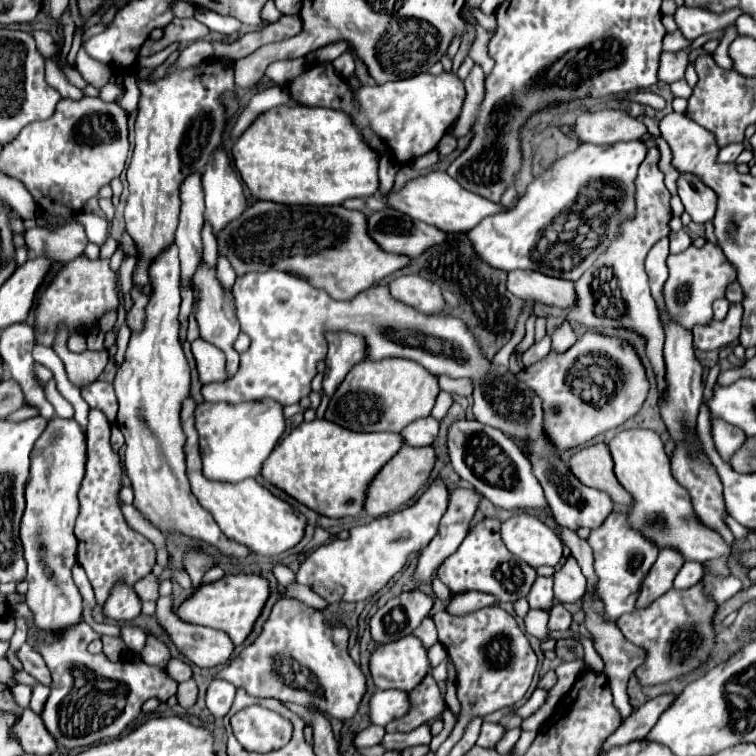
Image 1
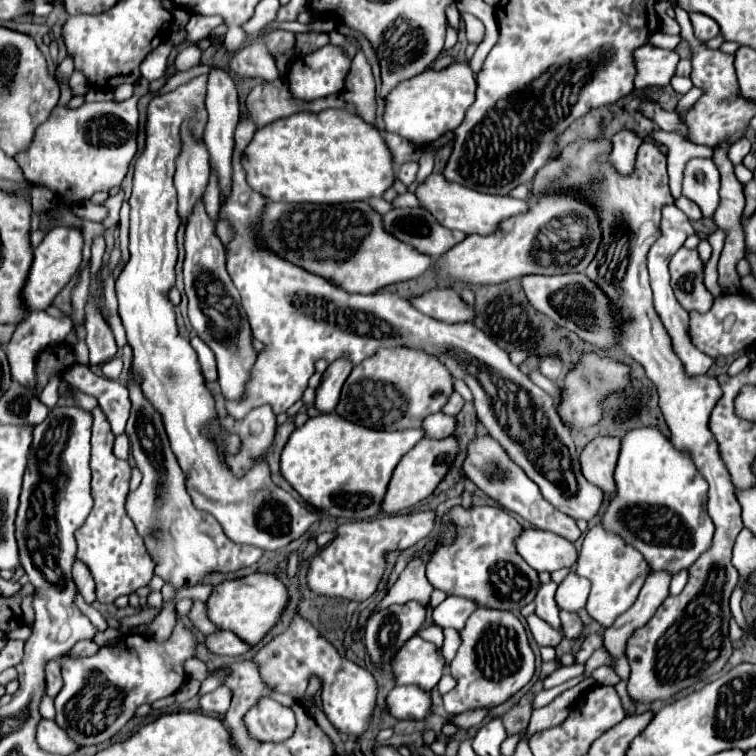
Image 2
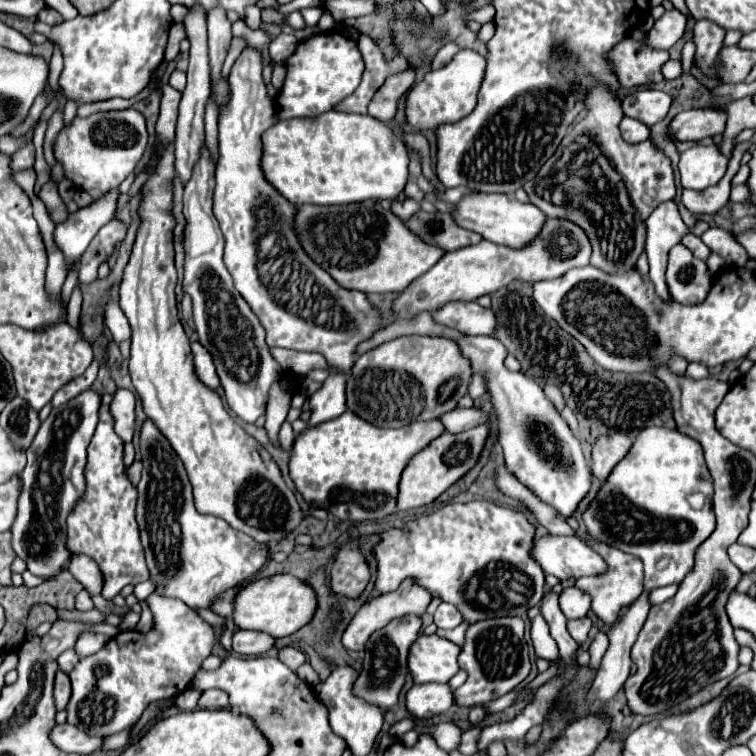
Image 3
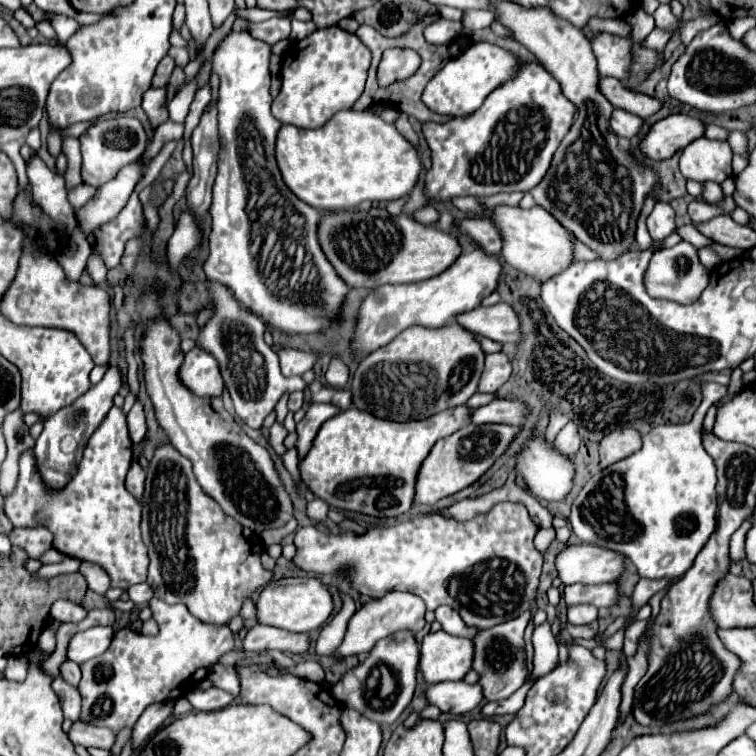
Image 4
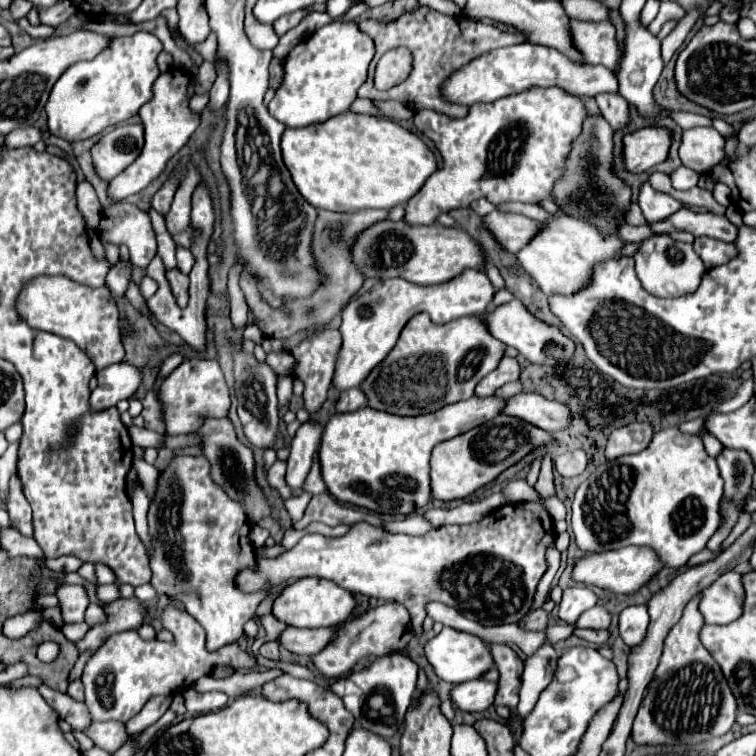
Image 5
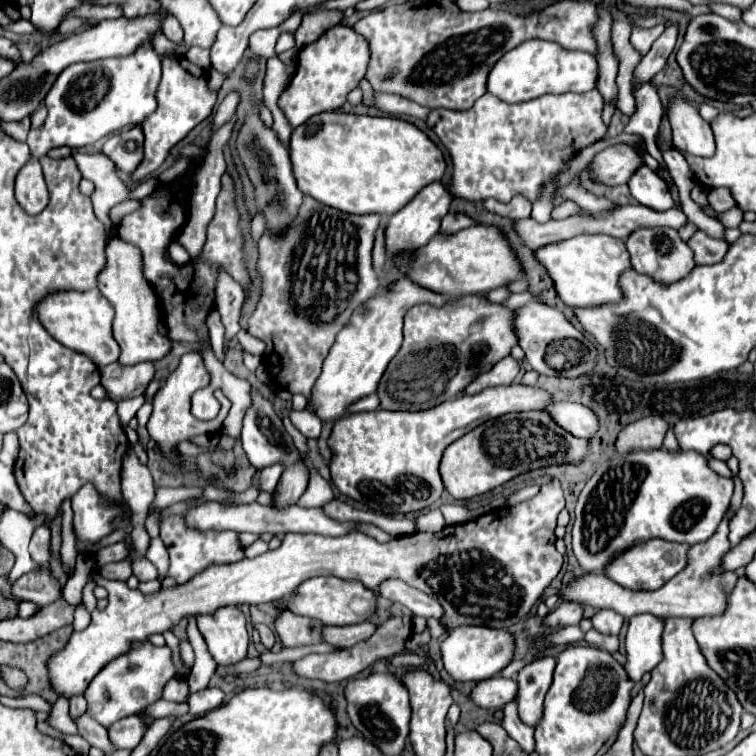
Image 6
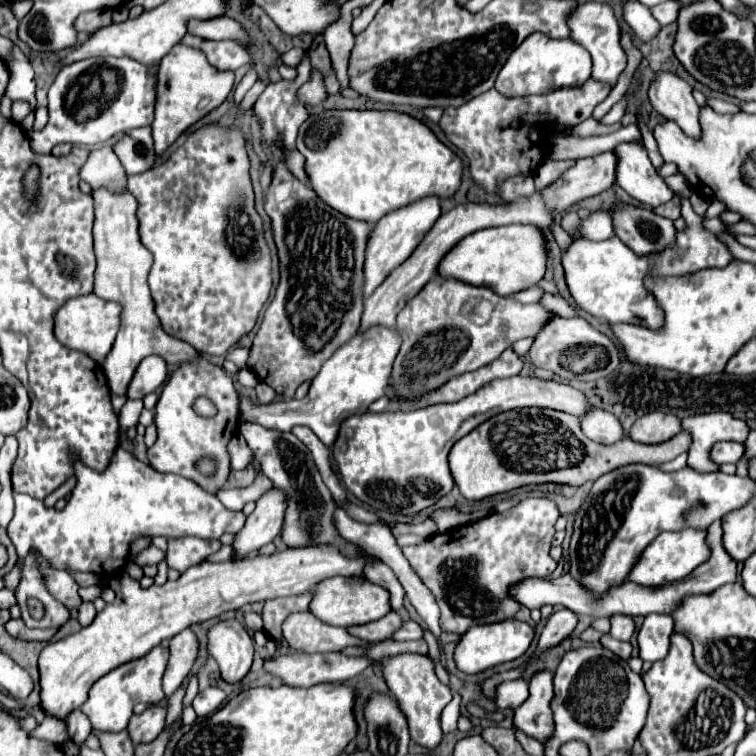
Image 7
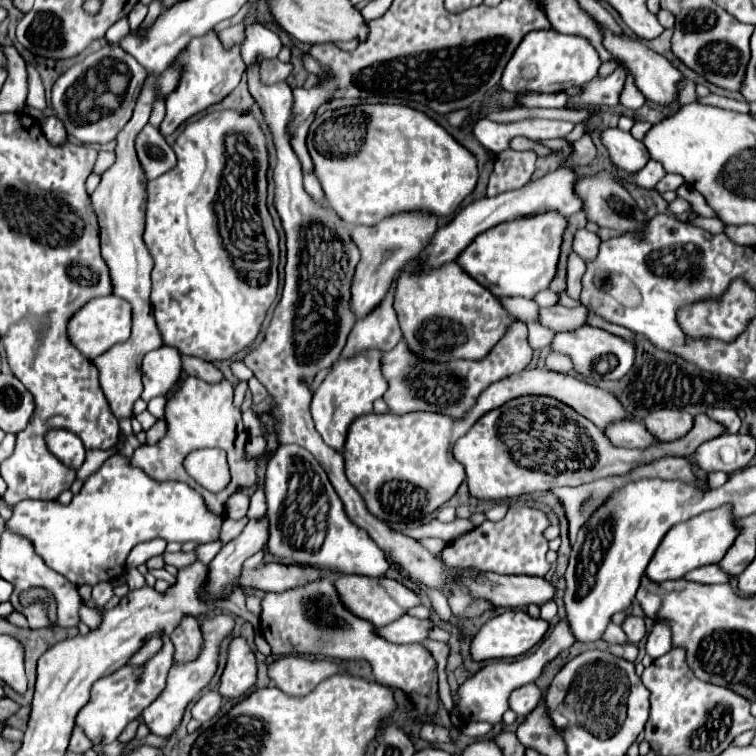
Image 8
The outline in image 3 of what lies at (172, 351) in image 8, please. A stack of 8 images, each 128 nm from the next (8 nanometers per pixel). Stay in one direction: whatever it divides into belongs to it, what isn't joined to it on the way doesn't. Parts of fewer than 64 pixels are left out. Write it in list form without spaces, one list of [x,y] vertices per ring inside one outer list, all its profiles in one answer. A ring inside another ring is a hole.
[[[86,390],[70,402],[52,408],[50,416],[42,422],[38,434],[28,448],[28,464],[22,472],[22,490],[18,496],[18,512],[12,532],[12,546],[34,576],[54,580],[68,564],[70,550],[66,548],[66,518],[72,514],[78,500],[86,492],[86,448],[98,424],[100,396]]]

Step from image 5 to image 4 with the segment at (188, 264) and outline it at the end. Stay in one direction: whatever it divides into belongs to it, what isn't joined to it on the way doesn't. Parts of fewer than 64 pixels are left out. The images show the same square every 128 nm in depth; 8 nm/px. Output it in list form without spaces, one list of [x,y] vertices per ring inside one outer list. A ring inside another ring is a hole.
[[[230,32],[222,44],[214,52],[214,72],[220,76],[220,98],[218,98],[218,132],[220,132],[220,154],[218,154],[218,176],[214,182],[214,196],[210,206],[212,216],[212,234],[210,234],[210,256],[206,260],[206,276],[214,276],[214,280],[222,280],[230,284],[236,298],[256,312],[262,320],[270,324],[272,330],[278,330],[286,336],[300,334],[324,334],[340,326],[342,306],[346,302],[346,294],[350,292],[348,284],[330,268],[326,256],[318,248],[316,228],[318,220],[326,212],[318,212],[308,204],[302,204],[288,188],[282,184],[282,176],[274,158],[274,142],[280,130],[280,122],[272,116],[270,104],[270,46],[266,42],[254,40],[248,32]],[[262,238],[262,246],[270,246],[272,264],[276,264],[276,280],[274,272],[262,270],[260,254],[254,258],[252,246],[254,240]]]

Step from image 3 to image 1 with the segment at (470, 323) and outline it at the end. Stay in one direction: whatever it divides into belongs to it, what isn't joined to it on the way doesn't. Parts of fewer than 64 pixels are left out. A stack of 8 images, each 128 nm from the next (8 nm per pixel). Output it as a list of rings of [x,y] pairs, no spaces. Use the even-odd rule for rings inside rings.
[[[398,276],[388,284],[388,290],[396,300],[402,300],[424,314],[434,314],[446,308],[438,284],[422,276]]]

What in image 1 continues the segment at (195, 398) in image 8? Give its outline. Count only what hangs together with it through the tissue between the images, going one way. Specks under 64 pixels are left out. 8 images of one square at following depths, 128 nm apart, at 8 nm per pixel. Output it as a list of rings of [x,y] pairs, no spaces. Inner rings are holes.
[[[198,338],[192,342],[192,354],[196,358],[196,368],[202,384],[228,380],[226,356],[214,344],[208,344],[206,340]]]

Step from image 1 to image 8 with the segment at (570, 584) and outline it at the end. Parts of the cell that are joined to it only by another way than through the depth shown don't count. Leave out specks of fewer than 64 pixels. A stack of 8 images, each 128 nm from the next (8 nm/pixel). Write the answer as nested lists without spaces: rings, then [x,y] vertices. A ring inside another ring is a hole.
[[[722,506],[718,510],[706,510],[686,522],[680,522],[674,528],[670,528],[670,532],[662,538],[644,574],[652,582],[680,580],[686,572],[694,568],[700,568],[706,564],[718,564],[726,554],[726,550],[730,548],[730,544],[734,542],[734,532],[736,532],[736,526],[734,526],[734,516],[730,512],[730,506]],[[626,616],[626,620],[622,622],[622,630],[624,630],[628,642],[632,642],[632,644],[638,644],[646,636],[644,620],[636,618],[636,616]]]

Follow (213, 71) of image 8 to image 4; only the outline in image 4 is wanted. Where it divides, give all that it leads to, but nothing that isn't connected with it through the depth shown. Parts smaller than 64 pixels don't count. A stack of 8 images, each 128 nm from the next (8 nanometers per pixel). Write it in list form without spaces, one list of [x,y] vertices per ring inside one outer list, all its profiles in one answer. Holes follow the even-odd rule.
[[[150,88],[144,96],[142,108],[146,110],[152,126],[160,126],[162,122],[168,120],[168,110],[166,110],[166,90],[164,88]],[[134,162],[122,168],[114,180],[100,186],[94,198],[76,212],[80,230],[88,236],[102,224],[114,220],[120,214],[120,210],[126,206],[140,176],[142,176],[142,166],[140,162]]]

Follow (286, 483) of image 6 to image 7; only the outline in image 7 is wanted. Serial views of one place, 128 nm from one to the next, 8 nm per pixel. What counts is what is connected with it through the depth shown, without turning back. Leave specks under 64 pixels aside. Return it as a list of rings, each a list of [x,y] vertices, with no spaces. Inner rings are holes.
[[[272,488],[270,492],[266,492],[256,502],[256,510],[248,516],[244,528],[236,534],[234,548],[238,558],[252,550],[260,550],[264,544],[272,542],[282,532],[284,512],[286,492],[282,492],[280,488]]]

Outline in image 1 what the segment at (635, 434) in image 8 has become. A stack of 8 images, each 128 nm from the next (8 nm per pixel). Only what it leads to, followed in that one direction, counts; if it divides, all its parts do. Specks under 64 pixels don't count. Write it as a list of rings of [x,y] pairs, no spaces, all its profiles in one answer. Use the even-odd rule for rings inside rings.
[[[428,416],[428,418],[414,420],[412,424],[408,424],[400,436],[402,436],[402,444],[420,448],[420,446],[430,446],[436,434],[438,434],[438,420]]]

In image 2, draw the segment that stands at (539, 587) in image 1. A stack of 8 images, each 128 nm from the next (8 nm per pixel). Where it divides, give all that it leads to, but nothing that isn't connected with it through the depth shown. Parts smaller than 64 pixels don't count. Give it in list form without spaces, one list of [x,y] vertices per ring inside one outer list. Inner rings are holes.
[[[550,580],[548,584],[542,584],[536,598],[534,598],[534,604],[536,604],[536,614],[560,630],[560,618],[558,618],[560,608],[554,600],[554,592],[556,592],[556,582]]]

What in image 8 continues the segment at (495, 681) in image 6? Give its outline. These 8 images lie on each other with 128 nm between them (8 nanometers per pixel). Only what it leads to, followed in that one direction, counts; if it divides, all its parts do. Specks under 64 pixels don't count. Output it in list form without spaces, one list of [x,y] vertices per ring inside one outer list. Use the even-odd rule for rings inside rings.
[[[526,684],[526,686],[516,688],[510,694],[508,706],[510,706],[510,710],[516,712],[518,720],[522,720],[524,716],[528,716],[536,708],[540,698],[542,698],[542,690],[538,686],[534,686],[534,684]]]

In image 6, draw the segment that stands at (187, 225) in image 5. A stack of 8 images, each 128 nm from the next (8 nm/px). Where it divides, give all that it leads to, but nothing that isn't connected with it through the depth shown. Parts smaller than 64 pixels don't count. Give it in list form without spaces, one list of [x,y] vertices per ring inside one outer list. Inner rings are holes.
[[[232,92],[232,94],[228,94],[228,96],[224,98],[224,102],[218,106],[218,110],[216,110],[216,114],[214,114],[212,132],[216,132],[222,124],[226,124],[226,122],[234,116],[236,104],[238,104],[238,94],[236,94],[236,92]]]

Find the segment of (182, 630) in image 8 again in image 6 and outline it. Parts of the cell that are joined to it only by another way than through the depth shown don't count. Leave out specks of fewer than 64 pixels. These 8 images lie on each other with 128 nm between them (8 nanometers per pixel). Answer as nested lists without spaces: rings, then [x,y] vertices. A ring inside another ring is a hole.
[[[172,680],[166,688],[164,688],[164,700],[174,700],[174,702],[186,702],[188,698],[188,686],[182,686],[178,680]]]

